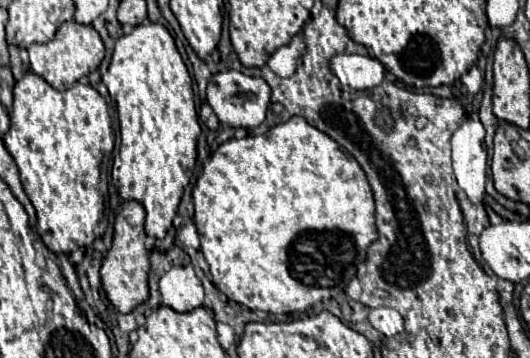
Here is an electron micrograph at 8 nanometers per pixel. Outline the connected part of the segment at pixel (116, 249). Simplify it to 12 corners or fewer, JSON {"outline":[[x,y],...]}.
{"outline":[[145,209],[115,221],[101,283],[119,313],[149,299]]}

